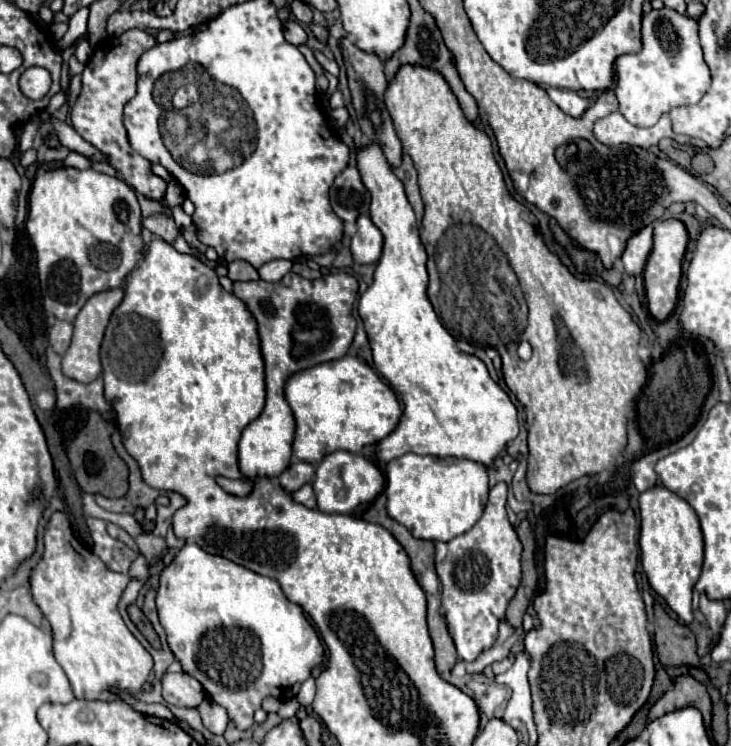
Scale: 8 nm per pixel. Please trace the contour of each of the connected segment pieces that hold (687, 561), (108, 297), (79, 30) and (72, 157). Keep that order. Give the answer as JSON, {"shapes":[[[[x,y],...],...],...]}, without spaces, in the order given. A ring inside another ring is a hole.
{"shapes":[[[[655,484],[641,492],[639,496],[639,516],[641,516],[641,564],[649,578],[651,588],[665,598],[671,610],[689,624],[693,620],[691,612],[691,592],[701,574],[703,564],[703,534],[699,518],[693,508],[681,500],[675,492],[669,492],[663,484]]],[[[111,288],[109,292],[97,292],[95,296],[91,296],[87,300],[87,304],[83,306],[83,310],[77,314],[75,318],[75,332],[73,332],[73,340],[71,340],[71,346],[69,350],[65,352],[63,356],[63,372],[65,376],[77,380],[77,382],[91,382],[95,380],[99,374],[101,374],[101,360],[99,360],[99,348],[101,348],[101,340],[103,340],[103,334],[105,334],[105,328],[107,328],[107,322],[113,314],[113,310],[121,304],[125,296],[125,288]]],[[[81,8],[81,10],[69,20],[69,30],[67,30],[67,34],[57,42],[57,44],[59,44],[59,50],[71,46],[77,38],[85,36],[85,32],[87,32],[87,16],[89,16],[89,10],[87,10],[87,8]]],[[[71,151],[67,156],[67,158],[63,161],[63,166],[74,167],[81,170],[90,168],[91,165],[92,165],[92,162],[89,158],[75,151]]]]}

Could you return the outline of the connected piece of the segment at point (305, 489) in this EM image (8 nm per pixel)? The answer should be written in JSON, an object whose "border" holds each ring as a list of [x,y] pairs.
{"border":[[[303,484],[297,492],[293,492],[293,500],[307,506],[307,508],[317,508],[317,500],[313,496],[313,486],[311,484]]]}

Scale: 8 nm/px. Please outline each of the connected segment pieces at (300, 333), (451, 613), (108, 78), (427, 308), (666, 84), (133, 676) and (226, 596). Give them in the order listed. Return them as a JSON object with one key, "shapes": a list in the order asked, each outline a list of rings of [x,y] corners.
{"shapes":[[[[289,272],[279,282],[233,282],[233,294],[245,302],[257,322],[267,384],[265,408],[257,420],[247,424],[239,440],[239,468],[245,478],[275,478],[289,466],[295,434],[293,412],[285,400],[285,382],[305,368],[347,354],[355,336],[353,304],[357,298],[357,280],[347,272],[327,274],[317,280]]],[[[497,482],[489,492],[489,502],[485,506],[479,522],[461,536],[455,536],[449,542],[433,542],[435,544],[435,568],[441,580],[441,608],[445,612],[445,622],[453,642],[457,646],[457,656],[465,662],[475,660],[481,650],[491,648],[497,638],[497,624],[507,610],[509,600],[513,598],[519,582],[521,582],[521,542],[509,524],[507,518],[507,484]]],[[[127,30],[125,34],[111,38],[109,42],[103,44],[103,60],[87,60],[85,70],[83,70],[83,88],[81,94],[71,108],[71,122],[75,132],[91,142],[95,148],[99,148],[103,154],[109,156],[109,164],[119,170],[121,178],[131,184],[135,190],[139,190],[143,196],[151,200],[159,200],[165,194],[167,182],[159,176],[153,174],[151,162],[133,152],[127,140],[127,130],[123,126],[123,108],[125,104],[135,96],[137,92],[137,72],[135,64],[139,56],[157,46],[157,38],[149,32],[143,30]]],[[[367,144],[357,150],[357,170],[365,188],[371,192],[369,216],[373,224],[383,234],[383,252],[375,270],[373,284],[359,298],[359,316],[363,320],[369,346],[373,350],[373,364],[377,372],[391,384],[397,396],[403,400],[405,410],[399,426],[377,444],[375,456],[383,462],[395,460],[407,452],[433,454],[433,456],[455,456],[469,458],[491,466],[495,456],[505,448],[507,442],[515,440],[519,434],[517,410],[507,396],[507,392],[489,376],[485,364],[471,354],[455,348],[453,336],[441,326],[425,290],[427,290],[427,254],[419,240],[419,230],[411,204],[407,202],[403,182],[393,174],[389,162],[385,160],[379,144]]],[[[671,8],[651,10],[649,14],[643,16],[643,48],[641,48],[641,52],[619,56],[615,62],[615,74],[617,74],[615,96],[619,100],[619,112],[631,124],[653,126],[661,118],[661,114],[671,112],[677,106],[697,104],[711,86],[709,68],[703,60],[703,52],[701,52],[701,44],[699,44],[698,21],[687,18]]],[[[65,512],[51,514],[43,544],[43,556],[29,574],[29,592],[51,624],[53,652],[67,672],[75,698],[115,700],[117,696],[107,692],[115,686],[125,692],[139,692],[153,668],[153,658],[129,632],[117,608],[128,575],[111,572],[95,554],[83,548],[73,536]]],[[[187,542],[187,544],[175,554],[175,558],[171,560],[171,564],[165,566],[163,572],[159,574],[159,590],[157,590],[155,604],[157,604],[157,612],[159,612],[159,622],[161,622],[161,626],[163,626],[165,632],[167,632],[167,642],[169,642],[173,654],[177,656],[177,660],[181,662],[183,670],[185,670],[189,676],[193,676],[195,680],[201,682],[201,686],[205,688],[205,692],[209,694],[209,698],[211,698],[213,702],[221,704],[221,706],[227,710],[229,718],[233,720],[233,724],[235,724],[239,730],[247,730],[247,728],[253,726],[253,712],[261,706],[261,700],[263,700],[265,696],[285,698],[287,694],[293,694],[295,690],[299,690],[301,682],[309,678],[311,668],[319,666],[319,664],[323,662],[323,658],[325,658],[323,644],[321,644],[321,640],[319,640],[317,630],[315,630],[315,628],[311,626],[311,622],[305,618],[303,610],[301,610],[297,604],[291,604],[291,602],[283,596],[283,592],[281,592],[281,588],[279,588],[279,584],[277,584],[277,580],[267,578],[267,576],[259,576],[259,574],[255,574],[255,572],[251,572],[251,570],[247,570],[247,568],[243,568],[243,566],[239,566],[239,564],[227,560],[227,558],[223,558],[223,556],[207,554],[205,550],[201,550],[201,548],[199,548],[197,544],[193,544],[193,542]]]]}

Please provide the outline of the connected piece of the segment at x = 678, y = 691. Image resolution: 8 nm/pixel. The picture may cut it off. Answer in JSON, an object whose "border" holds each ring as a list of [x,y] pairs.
{"border":[[[679,676],[675,680],[675,686],[667,690],[649,710],[649,720],[655,720],[663,716],[665,712],[671,712],[675,708],[683,706],[695,706],[701,710],[705,718],[705,726],[709,728],[711,724],[711,700],[701,682],[697,682],[693,676]]]}

